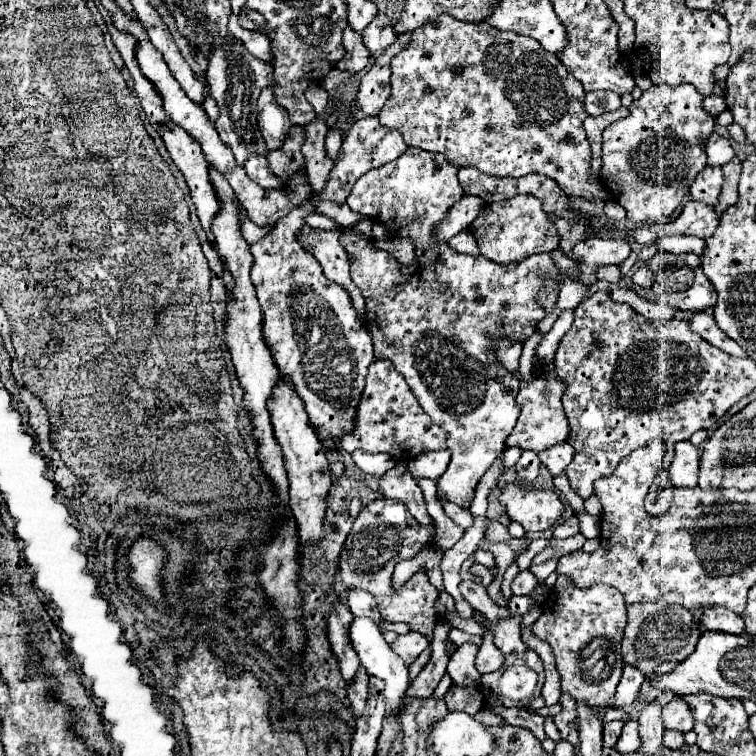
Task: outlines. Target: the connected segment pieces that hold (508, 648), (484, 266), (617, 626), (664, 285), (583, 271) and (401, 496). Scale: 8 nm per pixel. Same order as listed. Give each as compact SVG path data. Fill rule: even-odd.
M476 612L472 618L482 620L482 624L486 628L490 628L490 632L494 634L494 644L504 652L508 664L524 662L528 668L532 668L538 674L536 690L540 692L542 684L544 684L544 668L542 668L542 660L538 658L538 654L532 652L520 638L522 616L510 616L510 618L504 618L504 620L490 622L482 612Z
M406 148L406 152L396 158L394 162L388 162L380 168L374 168L370 170L368 174L364 174L352 188L350 196L346 198L346 204L351 208L352 211L358 212L370 219L386 225L388 228L388 236L394 236L394 238L410 238L416 246L416 256L412 260L412 264L404 266L400 264L388 250L374 250L372 248L372 240L370 238L360 238L356 232L348 232L344 228L340 228L340 242L342 246L346 248L348 254L352 254L352 262L350 262L350 276L352 276L352 282L360 288L364 300L366 300L366 312L367 321L369 323L369 331L372 336L372 343L374 349L374 355L376 359L387 359L394 364L394 368L398 370L400 376L404 376L406 384L410 386L410 390L414 392L414 396L418 398L420 406L424 408L424 412L432 418L434 424L438 424L440 428L444 428L448 432L448 442L450 442L450 452L452 452L452 460L448 464L448 470L442 474L442 478L436 482L438 486L438 496L444 496L448 502L460 506L460 508L468 508L474 500L474 492L476 492L476 486L480 482L480 478L484 476L484 472L490 468L490 464L502 454L502 448L504 448L504 440L510 436L512 428L516 426L516 420L520 416L520 408L516 404L516 394L520 390L520 380L514 378L512 372L508 372L496 358L496 350L494 346L490 346L490 340L498 340L498 338L506 338L510 342L524 342L526 338L530 338L534 332L536 332L536 324L546 316L546 310L540 306L538 302L538 294L542 292L544 288L544 278L550 278L554 280L558 286L562 284L562 276L560 276L560 270L554 266L554 258L552 254L538 254L538 256L530 256L526 258L524 262L518 262L518 264L510 264L510 266L502 266L502 264L494 264L490 262L488 258L484 256L468 256L468 254L458 254L454 252L448 242L436 242L432 240L432 232L434 228L446 218L448 210L464 196L462 188L460 188L460 182L456 178L458 174L458 168L452 166L450 162L446 162L446 158L442 158L442 154L430 154L426 150L416 150L416 148Z
M558 576L544 604L546 606L532 628L536 638L546 640L554 650L556 666L562 676L562 690L568 690L574 696L574 700L586 700L596 706L608 706L614 700L616 684L620 682L624 668L620 642L626 626L626 604L622 594L612 586L602 584L582 590L576 588L568 576ZM594 638L606 638L606 642L592 656L584 658L582 650Z
M660 250L648 264L652 270L652 278L654 278L652 292L656 294L658 300L668 302L674 310L682 310L682 312L702 312L714 306L716 290L700 268L700 256L672 254L672 252Z
M594 236L578 242L570 252L566 252L566 256L582 266L574 278L584 286L592 286L598 282L596 270L600 266L622 264L630 256L630 244L626 242L626 238L604 240Z
M398 462L392 470L388 470L380 478L380 490L382 490L384 498L400 500L402 504L406 504L418 524L430 526L430 522L434 522L426 510L422 490L420 490L418 482L414 480L414 476L410 474L406 462Z

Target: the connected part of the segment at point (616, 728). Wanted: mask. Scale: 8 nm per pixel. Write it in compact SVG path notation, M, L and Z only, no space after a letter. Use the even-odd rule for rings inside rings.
M612 720L612 722L604 724L604 748L614 748L614 744L620 738L622 726L624 726L622 720Z

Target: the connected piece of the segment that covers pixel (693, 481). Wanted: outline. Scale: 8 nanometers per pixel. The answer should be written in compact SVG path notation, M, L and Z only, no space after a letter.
M678 442L674 462L670 466L670 478L676 488L694 488L698 486L698 466L700 454L698 448L690 442Z

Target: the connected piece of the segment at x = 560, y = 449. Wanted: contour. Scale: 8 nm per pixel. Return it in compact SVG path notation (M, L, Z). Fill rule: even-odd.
M562 442L544 452L538 452L540 462L552 472L552 476L558 476L560 472L564 472L564 468L570 464L572 454L574 454L574 450L568 446L568 442Z

